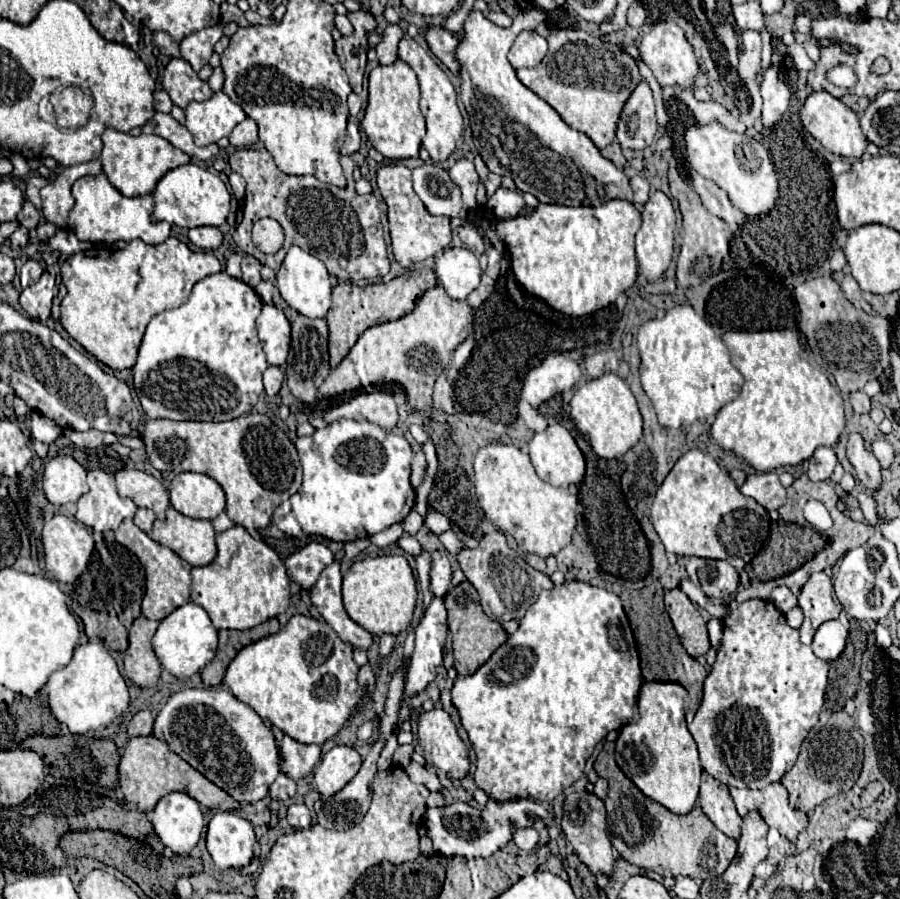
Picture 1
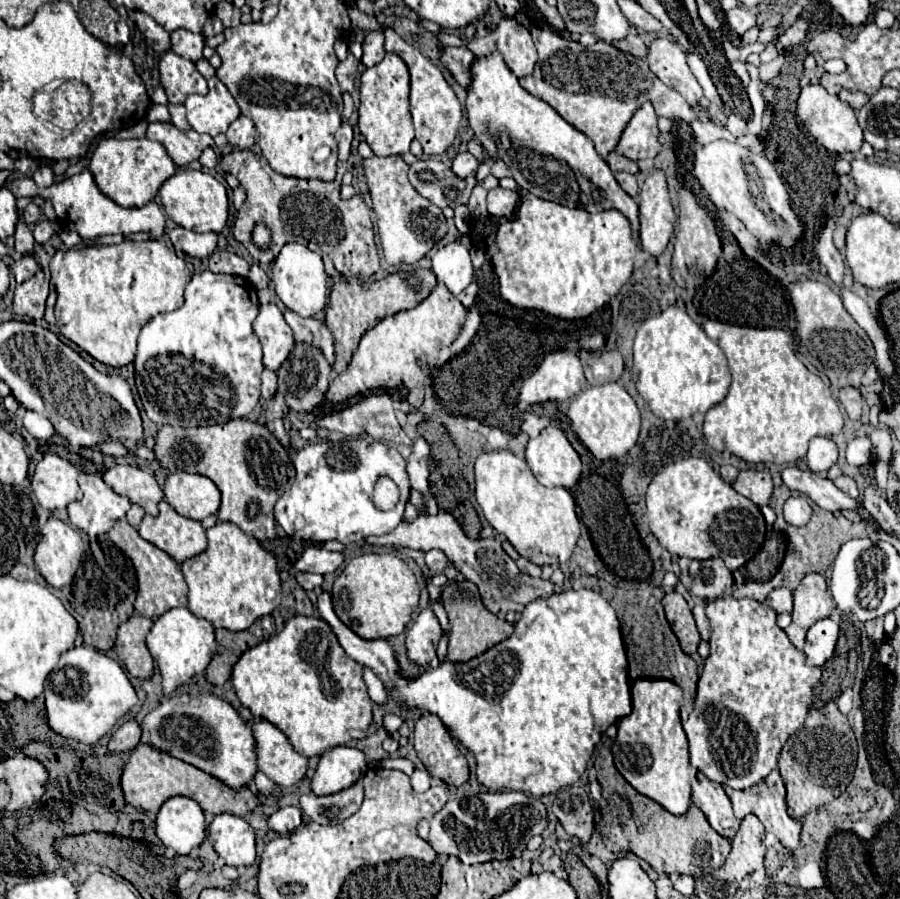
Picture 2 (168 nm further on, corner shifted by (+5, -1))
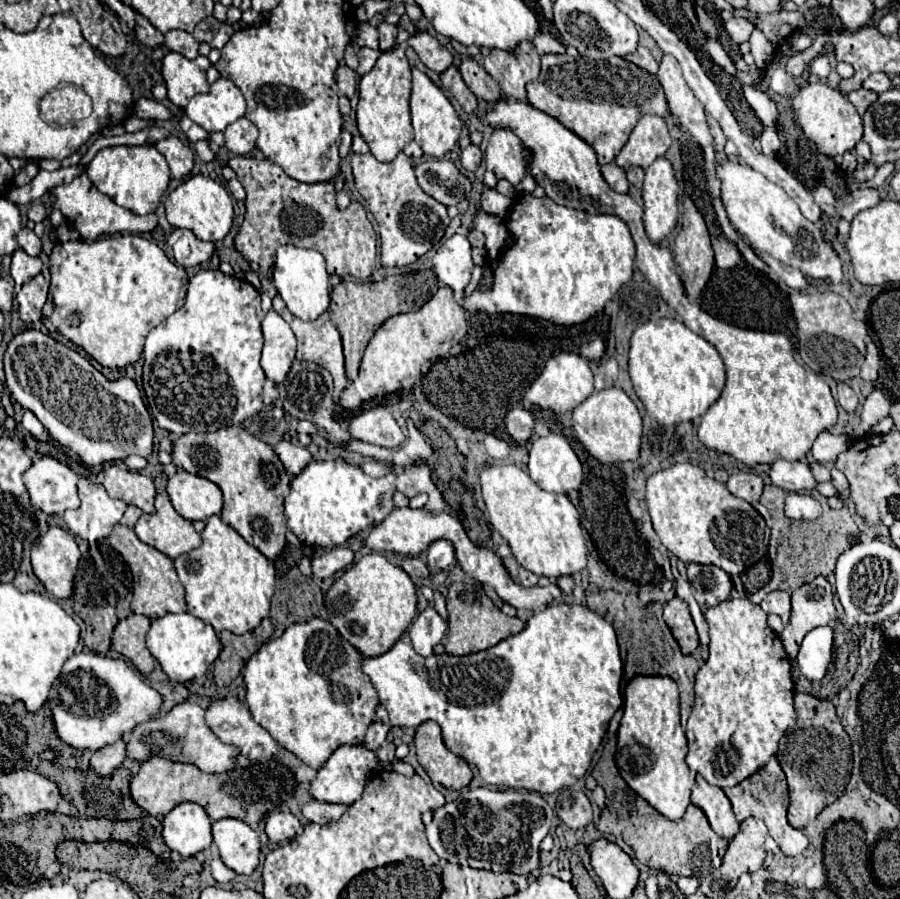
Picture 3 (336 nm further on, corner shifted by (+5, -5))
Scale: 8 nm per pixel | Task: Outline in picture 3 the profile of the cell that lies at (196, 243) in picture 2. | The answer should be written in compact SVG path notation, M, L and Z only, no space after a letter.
M174 229L168 237L168 245L172 247L176 261L182 267L196 267L206 263L214 253L214 243L200 241L188 229Z

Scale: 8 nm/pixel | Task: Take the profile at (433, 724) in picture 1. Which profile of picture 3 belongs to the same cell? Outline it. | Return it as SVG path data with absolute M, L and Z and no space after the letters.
M426 721L416 729L414 745L418 763L434 783L458 791L472 781L470 765L444 745L440 725L436 721Z

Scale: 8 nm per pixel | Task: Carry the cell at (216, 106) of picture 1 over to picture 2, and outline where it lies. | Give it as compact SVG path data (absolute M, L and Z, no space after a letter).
M218 77L208 81L208 95L190 95L184 105L190 127L210 137L226 133L230 123L240 117L240 107Z

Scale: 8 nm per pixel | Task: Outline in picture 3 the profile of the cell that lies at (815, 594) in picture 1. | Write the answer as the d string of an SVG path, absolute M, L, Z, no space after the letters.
M816 577L814 581L798 587L792 593L792 615L790 623L778 637L788 653L788 659L794 661L798 647L808 631L820 625L828 625L836 619L836 609L832 603L832 587L826 577Z

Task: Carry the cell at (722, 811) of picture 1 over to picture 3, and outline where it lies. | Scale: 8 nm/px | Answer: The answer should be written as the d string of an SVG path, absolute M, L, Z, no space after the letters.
M696 777L696 785L692 789L692 803L704 811L712 829L724 837L732 839L740 831L740 823L734 819L732 805L720 787L712 787L704 781L704 777Z

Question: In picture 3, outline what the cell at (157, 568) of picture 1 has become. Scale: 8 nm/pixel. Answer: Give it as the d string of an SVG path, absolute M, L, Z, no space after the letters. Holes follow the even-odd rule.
M116 525L114 531L106 538L106 543L114 547L124 561L128 563L132 575L134 575L134 599L132 599L132 611L146 615L150 619L158 619L166 613L182 613L186 611L186 601L184 601L184 587L178 581L178 575L174 571L172 559L160 553L158 549L142 543L136 533L130 527ZM164 567L164 593L160 593L160 569Z

